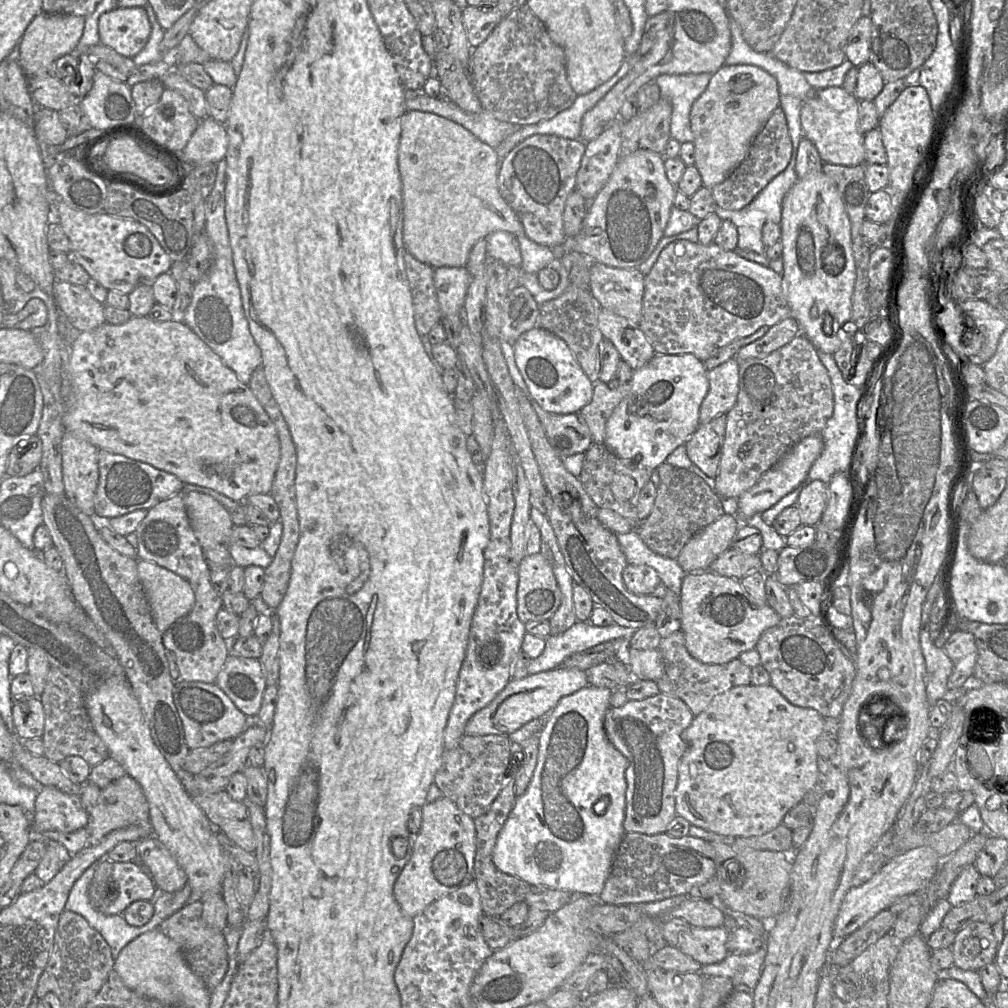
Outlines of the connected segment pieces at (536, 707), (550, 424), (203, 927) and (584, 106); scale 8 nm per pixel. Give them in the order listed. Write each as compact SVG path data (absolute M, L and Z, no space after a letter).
M555 668L523 679L510 679L505 688L485 708L477 711L466 723L464 733L471 736L500 735L508 737L528 722L545 719L562 697L589 685L586 672L576 668Z
M535 401L537 414L549 444L563 460L577 453L585 453L593 444L588 427L578 414L559 415L543 410Z
M201 900L188 901L157 928L179 945L192 972L202 980L207 991L212 993L224 978L228 968L227 944L224 933L209 926L202 919L202 912L203 902Z
M628 60L622 62L619 70L609 80L591 92L577 96L574 103L550 119L537 123L536 134L556 135L559 137L579 140L581 139L581 123L584 114L592 109L629 70Z

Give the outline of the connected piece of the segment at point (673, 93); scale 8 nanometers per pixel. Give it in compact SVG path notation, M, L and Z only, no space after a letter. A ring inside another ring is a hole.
M662 74L653 82L660 88L661 97L672 107L671 138L678 142L694 143L691 131L690 112L695 100L706 90L713 74Z

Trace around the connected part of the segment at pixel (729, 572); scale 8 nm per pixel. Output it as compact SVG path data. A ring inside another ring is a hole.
M733 547L723 552L710 565L709 571L720 576L741 580L746 575L761 571L759 554L746 554Z

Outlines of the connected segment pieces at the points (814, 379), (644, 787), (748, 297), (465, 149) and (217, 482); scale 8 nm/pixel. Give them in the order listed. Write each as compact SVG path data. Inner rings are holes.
M802 334L764 358L750 358L739 362L739 392L735 405L726 413L722 457L715 478L718 496L738 499L798 442L812 435L820 435L832 416L833 408L829 375L818 358L815 347Z
M662 692L643 700L628 701L607 711L604 719L607 738L628 761L625 771L625 832L665 834L677 816L675 791L678 767L687 749L681 735L694 718L685 702Z
M679 240L669 244L660 253L657 261L645 276L645 291L643 296L642 318L639 328L645 334L656 355L692 354L704 362L728 344L755 333L761 327L771 327L790 316L790 308L786 298L786 290L782 275L768 267L739 256L735 251L726 251L714 242L710 245L693 243L688 240Z
M410 110L402 117L401 136L398 147L398 166L402 183L402 200L403 200L403 242L405 249L417 260L433 267L463 267L466 266L472 247L481 239L486 238L489 234L496 231L506 231L517 235L525 235L523 225L502 197L498 186L498 173L500 169L500 158L496 149L480 141L470 131L460 124L446 119L434 113Z
M133 316L121 325L106 322L93 330L76 332L66 358L62 396L65 406L62 418L64 430L91 443L98 449L148 463L157 469L175 475L184 484L210 488L236 502L244 502L250 495L269 494L271 491L280 459L280 441L275 425L250 387L237 378L234 371L226 366L221 358L183 322L182 317L157 322L148 316Z

